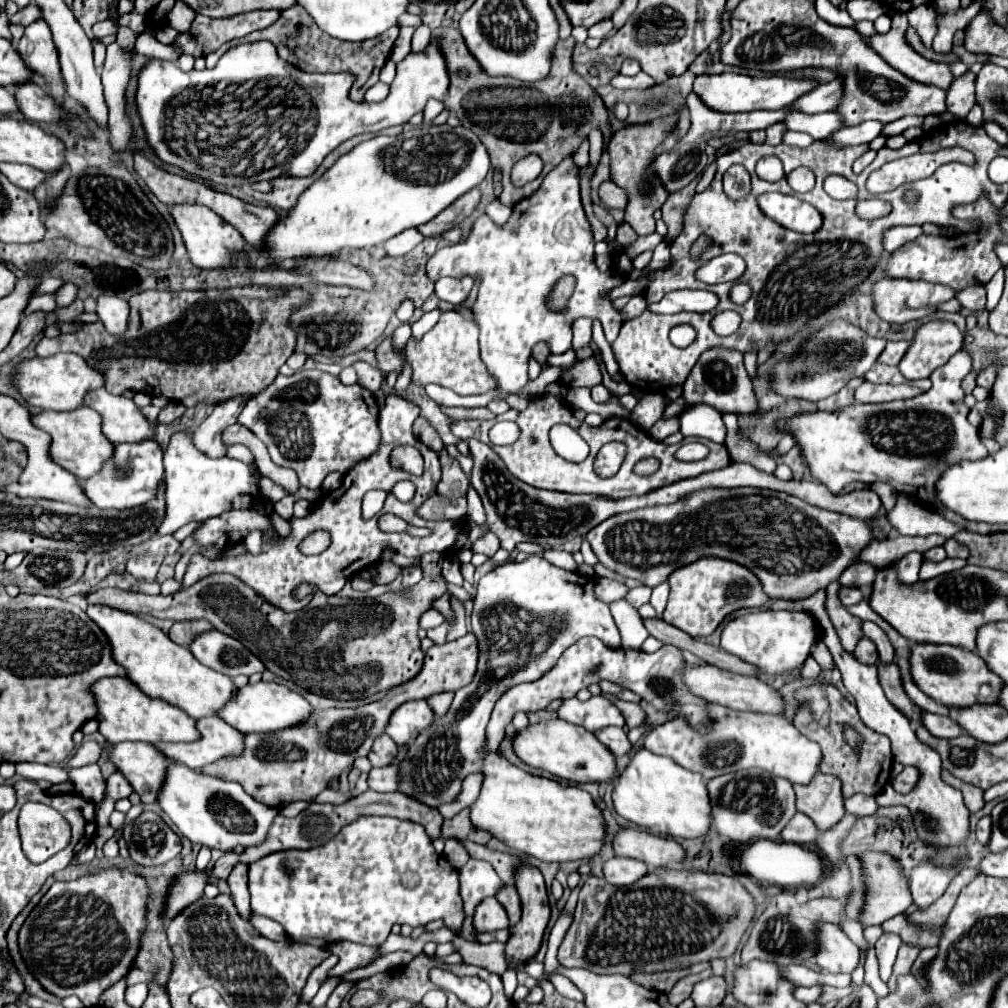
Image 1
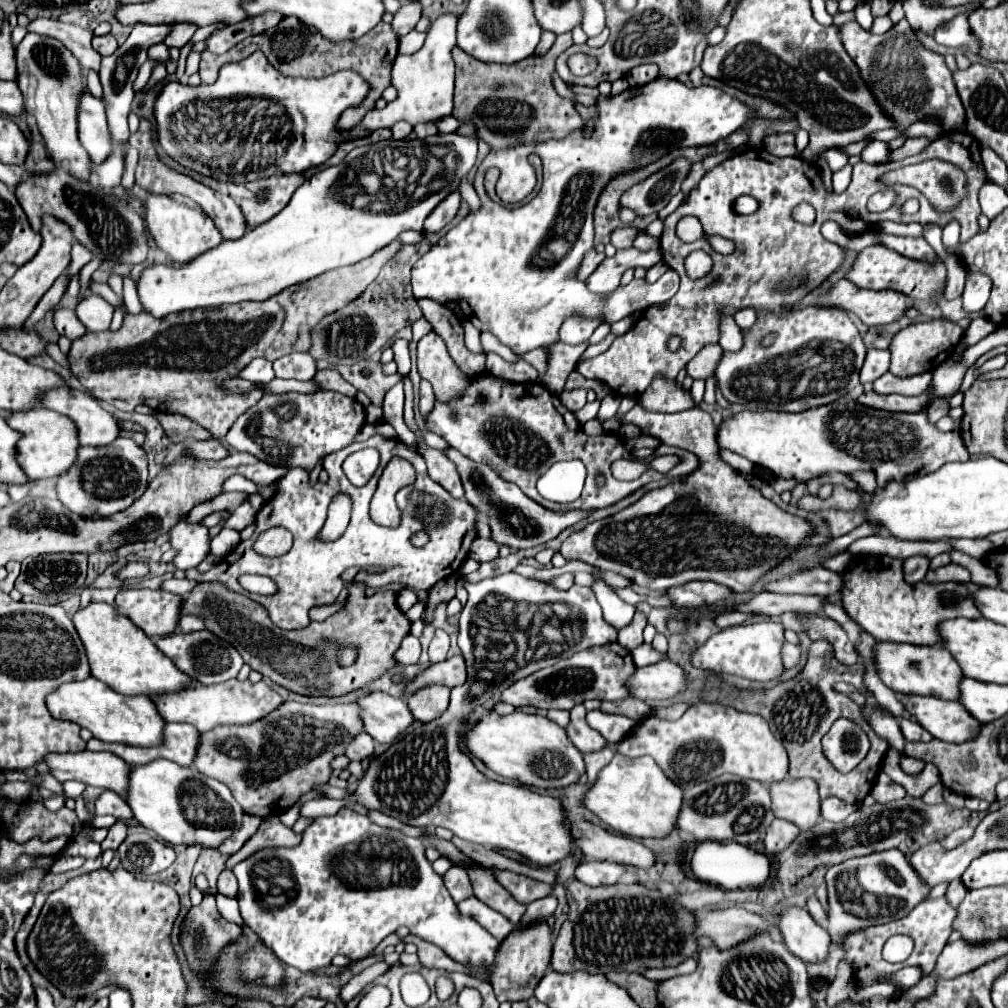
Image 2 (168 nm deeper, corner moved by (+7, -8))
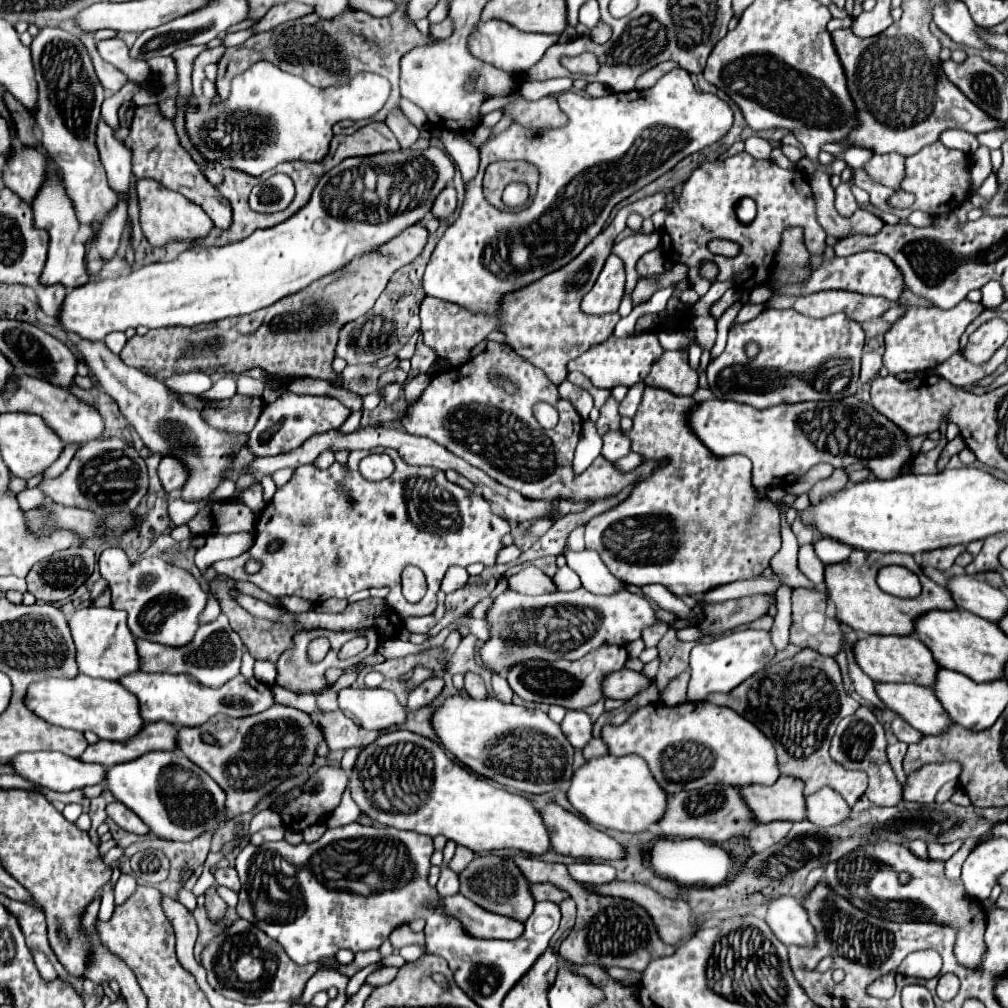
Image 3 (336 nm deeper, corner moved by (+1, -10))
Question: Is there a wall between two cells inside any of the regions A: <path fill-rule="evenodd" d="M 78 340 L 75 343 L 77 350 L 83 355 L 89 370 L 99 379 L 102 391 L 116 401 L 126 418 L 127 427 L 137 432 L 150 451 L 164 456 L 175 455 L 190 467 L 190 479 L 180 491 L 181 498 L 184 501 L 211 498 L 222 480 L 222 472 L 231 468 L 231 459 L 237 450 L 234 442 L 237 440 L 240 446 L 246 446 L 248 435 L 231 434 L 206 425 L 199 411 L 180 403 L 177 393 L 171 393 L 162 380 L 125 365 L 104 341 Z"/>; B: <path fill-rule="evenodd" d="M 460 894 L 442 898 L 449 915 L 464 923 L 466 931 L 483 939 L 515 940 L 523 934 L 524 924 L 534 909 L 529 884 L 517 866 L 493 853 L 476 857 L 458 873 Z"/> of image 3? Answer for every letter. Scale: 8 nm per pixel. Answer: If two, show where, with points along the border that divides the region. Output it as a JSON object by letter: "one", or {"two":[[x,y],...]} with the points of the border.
{"A":"one","B":{"two":[[460,894],[492,912],[514,918],[523,924]]}}

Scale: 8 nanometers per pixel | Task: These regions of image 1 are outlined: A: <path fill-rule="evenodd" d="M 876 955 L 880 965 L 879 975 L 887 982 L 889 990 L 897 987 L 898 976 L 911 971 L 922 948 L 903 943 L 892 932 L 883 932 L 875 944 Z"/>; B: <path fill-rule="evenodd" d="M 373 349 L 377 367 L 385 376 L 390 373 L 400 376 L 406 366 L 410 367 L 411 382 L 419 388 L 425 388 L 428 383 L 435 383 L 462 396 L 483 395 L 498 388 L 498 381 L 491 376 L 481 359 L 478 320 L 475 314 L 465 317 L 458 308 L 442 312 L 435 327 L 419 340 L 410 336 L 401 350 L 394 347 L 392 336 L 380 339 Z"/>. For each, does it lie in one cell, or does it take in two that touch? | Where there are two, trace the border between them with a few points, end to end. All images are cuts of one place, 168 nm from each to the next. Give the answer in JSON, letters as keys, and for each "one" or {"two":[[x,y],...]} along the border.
{"A":{"two":[[901,943],[893,963],[887,982]]},"B":"one"}

